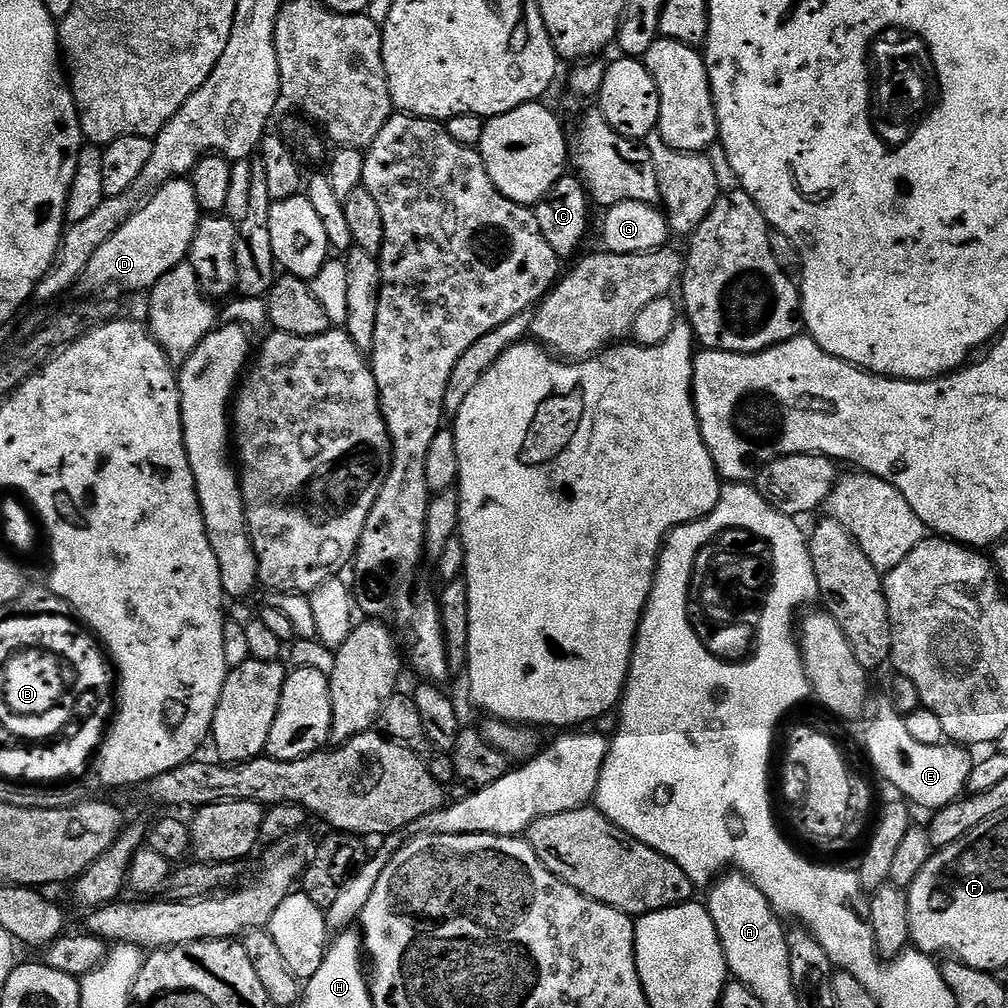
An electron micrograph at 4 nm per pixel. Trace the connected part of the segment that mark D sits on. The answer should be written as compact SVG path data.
M181 178L163 184L106 242L94 253L94 258L86 266L84 275L78 281L78 288L84 292L141 292L147 293L156 285L158 278L174 266L185 263L188 251L194 242L202 213L198 198L194 198L191 179Z

